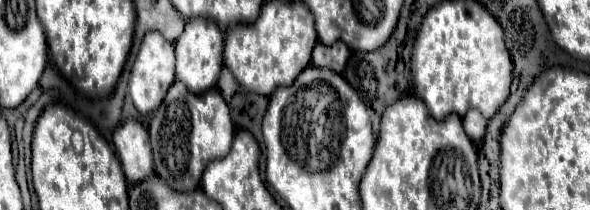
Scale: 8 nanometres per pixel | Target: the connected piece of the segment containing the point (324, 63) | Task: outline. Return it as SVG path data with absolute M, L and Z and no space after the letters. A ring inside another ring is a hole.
M336 41L330 47L318 43L312 53L312 65L320 67L320 69L330 69L330 71L342 73L348 57L350 57L350 51L346 49L346 45L342 45L342 41Z

